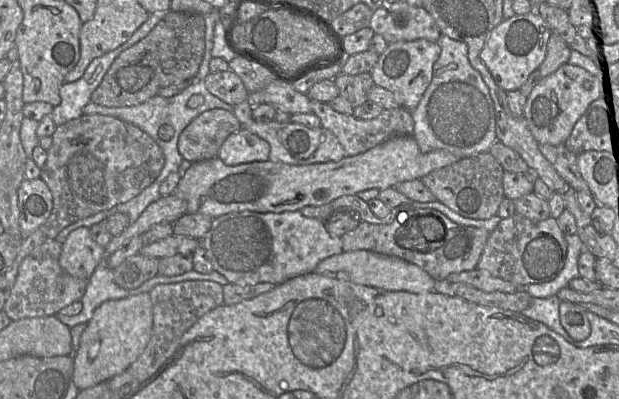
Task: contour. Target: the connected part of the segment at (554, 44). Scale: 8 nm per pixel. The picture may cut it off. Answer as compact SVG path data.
M551 34L543 63L528 77L519 92L527 99L532 89L544 78L568 63L571 48L556 34Z

